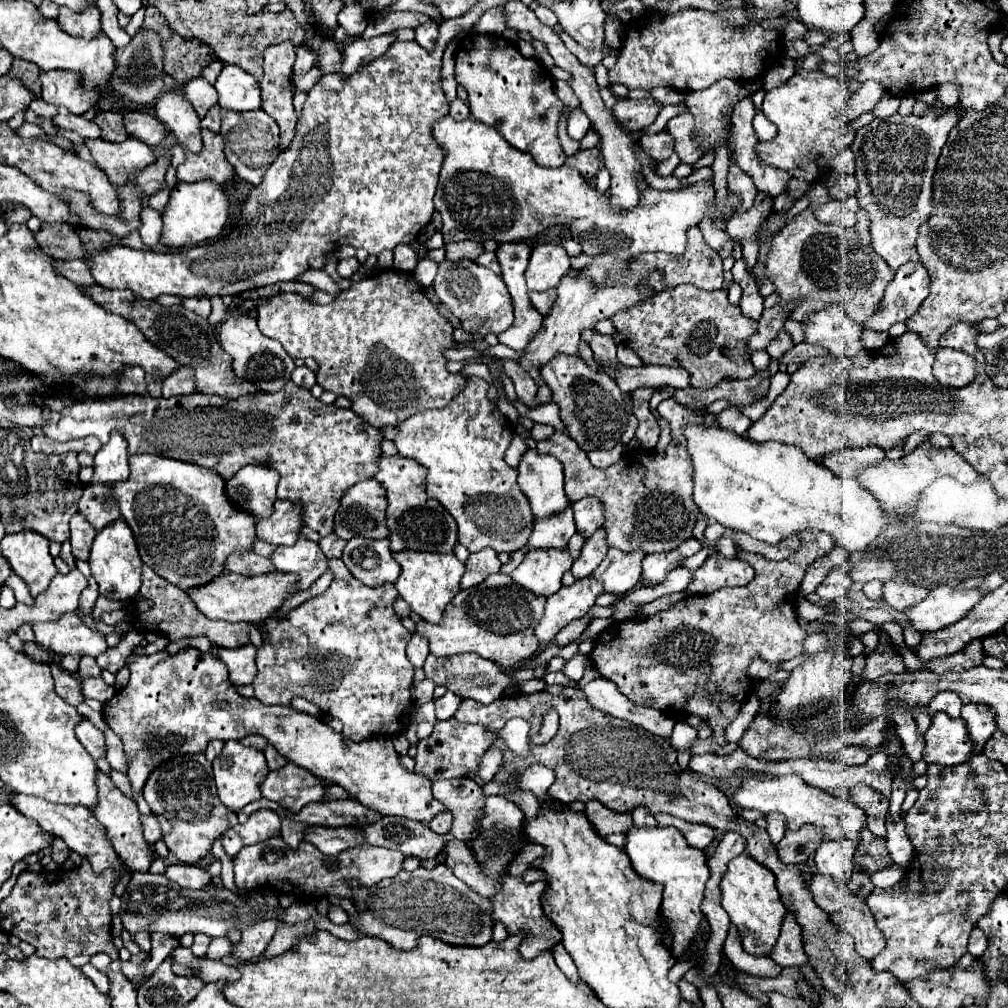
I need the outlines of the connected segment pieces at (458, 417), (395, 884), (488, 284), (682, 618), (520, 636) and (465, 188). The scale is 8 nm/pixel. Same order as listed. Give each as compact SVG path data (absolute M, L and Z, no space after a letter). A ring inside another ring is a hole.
M470 376L466 388L446 408L424 410L400 422L394 444L402 456L412 458L428 468L426 492L430 498L442 502L442 506L452 514L458 524L458 542L462 546L466 546L470 552L494 548L496 552L512 554L526 548L534 528L534 514L530 510L528 498L518 488L516 468L504 462L504 452L512 442L512 424L494 404L490 404L486 392L488 382L478 376Z
M438 864L434 870L400 872L370 888L352 882L352 892L358 916L350 924L360 934L380 938L396 950L412 950L424 934L454 946L484 946L492 940L492 902L470 890L446 864Z
M444 260L438 268L434 290L442 304L462 322L462 328L470 334L500 334L512 324L512 298L506 290L504 280L488 268L478 266L476 262L458 260L448 268L448 260Z
M800 534L802 538L802 548L788 560L782 560L782 562L772 562L772 560L766 560L764 556L760 554L752 554L752 552L746 552L746 550L736 550L736 556L740 560L746 560L748 564L754 568L756 576L750 584L746 586L740 586L740 588L722 588L722 590L716 590L712 594L704 594L704 596L688 596L688 600L680 600L676 604L672 604L668 610L656 614L656 616L648 616L648 618L642 618L642 620L624 620L624 622L616 622L614 626L610 626L604 634L600 634L600 638L594 640L594 652L592 652L592 662L594 666L602 672L604 678L616 682L618 690L630 698L632 702L636 704L646 704L646 706L654 706L658 710L666 710L666 712L686 712L686 714L696 714L700 716L704 722L708 722L708 726L714 730L714 740L720 742L720 744L726 744L724 740L724 728L738 716L740 708L742 708L742 702L746 698L746 690L750 688L750 678L748 678L748 668L752 658L754 656L760 656L764 658L766 662L784 662L784 660L790 660L794 656L798 656L802 652L802 640L806 638L806 632L800 628L800 624L797 621L797 613L795 607L791 604L796 603L797 593L804 578L804 572L806 572L806 560L808 560L808 566L820 558L820 556L826 556L832 548L834 548L834 542L828 538L828 534Z
M492 574L478 586L460 590L438 624L418 622L416 632L430 640L430 652L436 656L452 656L464 652L476 652L482 658L496 662L502 668L512 668L522 660L528 660L540 642L534 636L534 628L544 616L546 598L536 596L530 590L518 586L506 574Z
M450 116L442 118L434 126L436 140L448 150L446 156L446 174L440 174L438 190L434 196L436 210L442 214L442 234L444 242L460 242L460 240L496 240L496 242L528 242L542 234L550 226L568 224L572 226L574 240L580 240L582 252L588 256L598 254L612 254L620 260L636 258L644 252L668 252L674 256L684 254L688 244L688 228L698 226L706 212L710 212L712 220L722 220L726 214L736 212L742 204L742 198L728 190L726 206L720 210L716 204L716 190L712 186L712 180L696 182L682 190L654 190L646 182L638 182L640 190L640 202L630 208L622 210L620 214L610 208L610 192L598 192L594 186L588 186L588 182L580 176L576 168L560 166L560 168L542 168L534 162L530 154L524 154L510 146L492 126L486 126L482 122L456 122Z

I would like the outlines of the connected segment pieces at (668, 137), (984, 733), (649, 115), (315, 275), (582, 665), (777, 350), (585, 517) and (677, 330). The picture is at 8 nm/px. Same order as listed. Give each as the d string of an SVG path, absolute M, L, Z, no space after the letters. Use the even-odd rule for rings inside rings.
M662 130L658 134L644 134L640 138L640 146L646 154L650 154L656 162L666 160L674 152L674 138L670 132Z
M964 704L962 706L962 718L966 720L968 732L972 734L974 742L980 742L980 746L984 746L984 742L994 734L996 730L996 714L990 706L986 704Z
M620 98L612 108L612 114L624 128L636 132L636 130L648 128L656 120L660 108L662 104L656 102L654 98L646 98L646 100Z
M310 268L310 270L306 270L306 274L302 274L300 282L308 282L308 284L312 284L312 286L316 286L316 288L320 288L332 296L340 294L340 286L324 270L312 270Z
M576 654L572 660L568 660L568 664L564 666L564 674L568 676L568 678L572 678L572 680L580 680L582 676L584 676L584 670L586 670L586 658L582 656L582 654Z
M782 330L782 332L770 342L770 346L768 346L766 350L768 350L768 354L770 354L774 360L778 360L778 358L782 358L792 346L794 346L792 336L790 336L786 330Z
M582 498L572 504L576 528L588 538L604 524L604 506L598 498Z
M680 284L676 288L666 288L660 292L654 292L650 298L640 300L632 308L620 310L610 318L616 326L616 330L622 334L624 344L630 346L644 364L662 364L662 366L672 366L672 368L684 368L690 372L690 386L706 390L722 380L728 378L750 378L754 376L756 368L750 362L748 354L748 338L756 334L758 324L746 318L740 312L740 306L734 306L728 302L728 290L716 290L716 292L706 292L700 288L694 288L692 284ZM740 344L742 344L742 356L724 356L724 350L730 350L732 354L740 354Z

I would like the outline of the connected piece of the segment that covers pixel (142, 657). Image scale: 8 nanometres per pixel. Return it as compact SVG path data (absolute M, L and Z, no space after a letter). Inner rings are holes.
M196 648L180 650L178 654L168 654L166 650L156 654L130 654L126 658L126 666L130 670L130 682L124 690L116 694L114 700L104 704L104 720L124 742L124 752L128 754L128 778L132 782L134 792L142 792L142 786L148 774L162 762L174 754L188 752L204 752L210 740L242 740L250 734L264 736L284 758L290 762L314 772L324 782L334 782L350 792L352 798L360 800L364 806L384 814L384 816L404 816L418 822L430 822L436 814L444 812L446 806L440 804L432 796L432 780L408 772L400 764L398 752L394 752L392 740L388 736L370 738L360 744L344 744L342 736L336 734L328 724L320 722L314 716L304 712L296 712L290 706L264 706L256 702L256 698L244 698L236 692L236 688L228 682L228 670L224 662L212 658L210 652L200 652Z

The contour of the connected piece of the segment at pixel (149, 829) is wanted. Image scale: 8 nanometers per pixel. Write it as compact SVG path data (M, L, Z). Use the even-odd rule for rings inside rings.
M142 816L142 828L144 828L144 838L146 838L150 844L154 844L154 842L162 836L160 824L158 824L156 818L152 818L152 816Z

